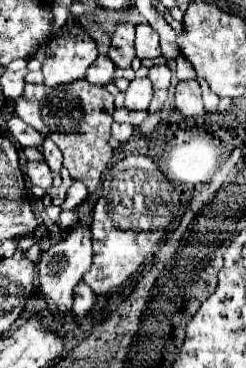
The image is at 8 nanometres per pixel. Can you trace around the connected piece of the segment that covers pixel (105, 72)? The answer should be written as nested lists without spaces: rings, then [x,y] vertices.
[[[100,56],[88,70],[86,74],[86,80],[94,86],[106,86],[110,82],[114,82],[114,64],[108,56]]]

